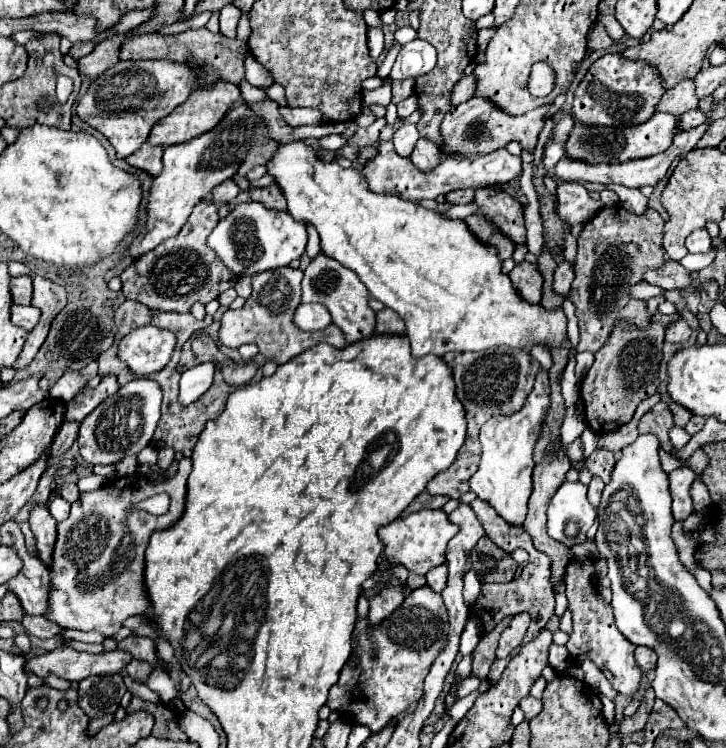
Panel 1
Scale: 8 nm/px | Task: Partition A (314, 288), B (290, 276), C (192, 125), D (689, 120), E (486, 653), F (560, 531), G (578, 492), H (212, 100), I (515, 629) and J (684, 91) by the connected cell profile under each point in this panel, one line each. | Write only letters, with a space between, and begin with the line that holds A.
A
B
C H
D
E
F G
I
J

